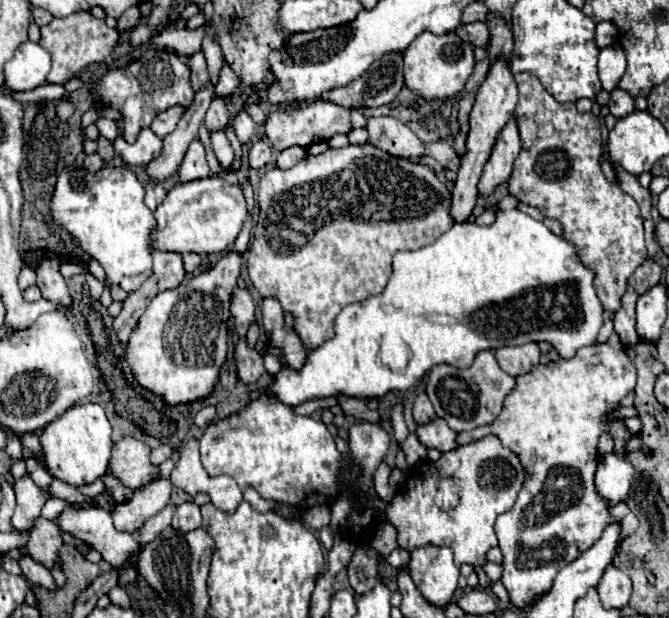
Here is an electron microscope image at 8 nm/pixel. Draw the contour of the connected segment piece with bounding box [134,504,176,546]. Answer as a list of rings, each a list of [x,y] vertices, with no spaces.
[[[168,504],[162,512],[158,512],[156,516],[152,516],[150,520],[146,520],[144,526],[134,532],[134,540],[138,540],[138,542],[144,544],[144,546],[146,546],[148,542],[152,542],[164,528],[170,526],[170,520],[172,520],[174,510],[176,510],[176,506],[174,506],[174,504]]]

